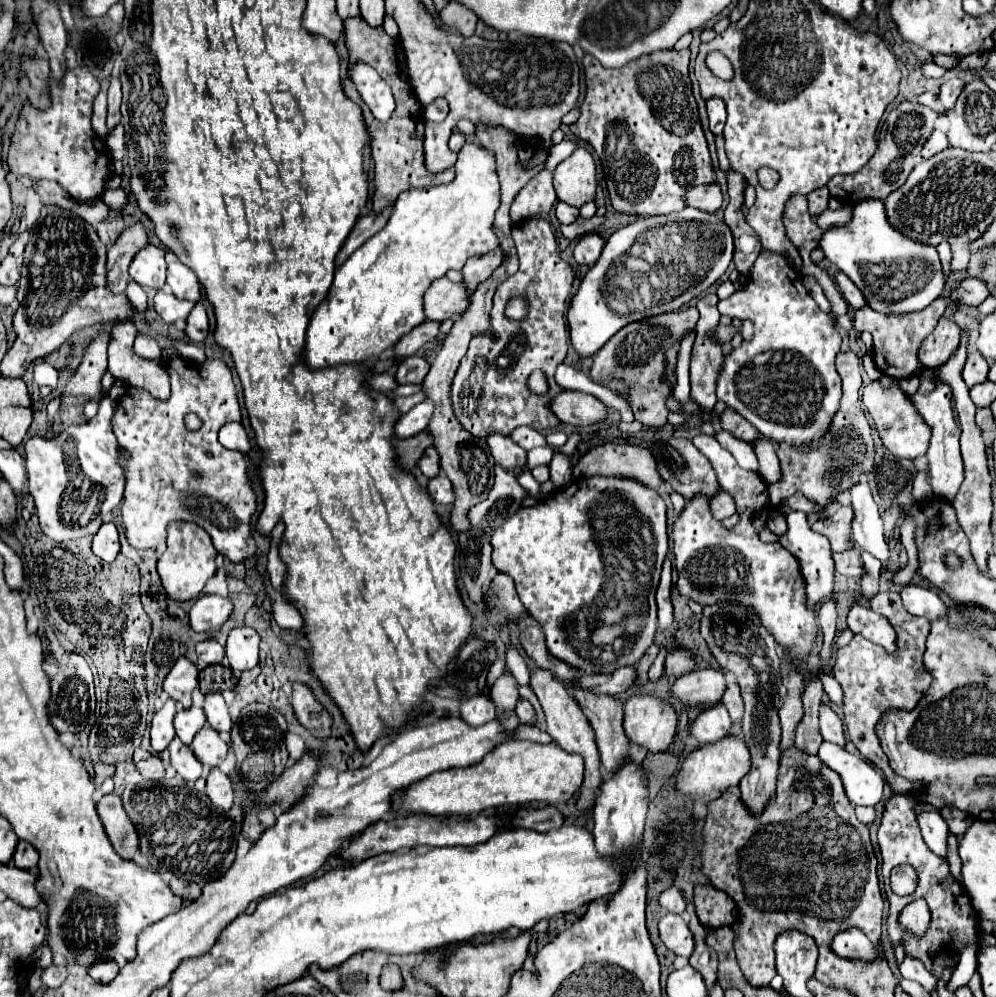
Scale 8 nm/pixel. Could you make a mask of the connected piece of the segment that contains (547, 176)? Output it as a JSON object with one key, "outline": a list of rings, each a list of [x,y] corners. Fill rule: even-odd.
{"outline":[[[539,173],[515,197],[515,203],[511,205],[511,219],[519,223],[539,213],[549,213],[555,203],[557,195],[553,189],[553,173]]]}

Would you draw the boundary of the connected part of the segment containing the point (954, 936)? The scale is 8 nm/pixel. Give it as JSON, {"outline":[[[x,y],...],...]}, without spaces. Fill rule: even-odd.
{"outline":[[[893,795],[887,803],[885,803],[885,815],[881,819],[881,827],[879,827],[879,847],[881,847],[881,857],[883,857],[883,885],[887,891],[887,899],[891,905],[891,915],[887,921],[887,931],[889,931],[889,939],[893,941],[893,945],[897,945],[897,941],[905,941],[905,953],[921,959],[925,963],[925,967],[935,975],[941,977],[945,967],[955,967],[957,963],[949,963],[949,959],[957,959],[959,953],[963,951],[963,943],[965,941],[975,941],[977,939],[977,915],[971,907],[971,901],[967,899],[967,893],[961,889],[961,883],[951,875],[949,871],[949,863],[941,857],[937,857],[935,853],[931,853],[931,849],[925,845],[923,837],[921,837],[921,829],[917,823],[917,813],[915,813],[915,805],[917,799],[913,799],[913,795]],[[901,863],[911,863],[917,873],[919,873],[919,883],[913,895],[909,897],[899,897],[891,891],[889,885],[889,875],[891,869],[895,865]],[[923,897],[929,905],[929,913],[931,913],[931,921],[929,927],[925,931],[923,937],[905,933],[899,925],[899,915],[903,911],[903,907],[915,899]]]}

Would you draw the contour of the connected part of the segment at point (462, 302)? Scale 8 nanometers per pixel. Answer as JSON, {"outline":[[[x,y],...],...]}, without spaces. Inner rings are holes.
{"outline":[[[447,277],[431,283],[425,295],[425,317],[433,321],[457,319],[469,307],[471,291],[465,283],[453,283]]]}

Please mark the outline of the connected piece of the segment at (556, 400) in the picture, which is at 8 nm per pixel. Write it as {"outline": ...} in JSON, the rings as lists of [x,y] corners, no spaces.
{"outline":[[[563,391],[549,401],[549,409],[561,423],[587,427],[599,423],[607,415],[607,407],[593,395],[581,391]]]}

